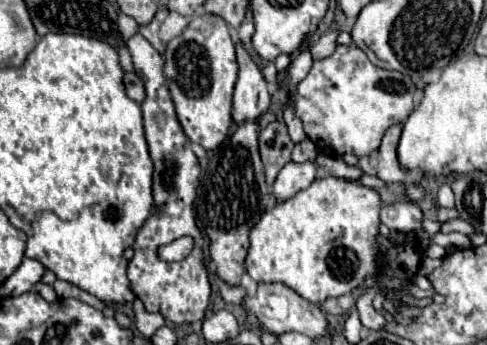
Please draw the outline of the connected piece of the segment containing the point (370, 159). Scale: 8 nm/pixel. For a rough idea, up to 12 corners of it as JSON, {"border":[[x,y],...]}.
{"border":[[390,126],[376,152],[362,156],[358,168],[386,184],[406,178],[396,158],[400,126]]}

